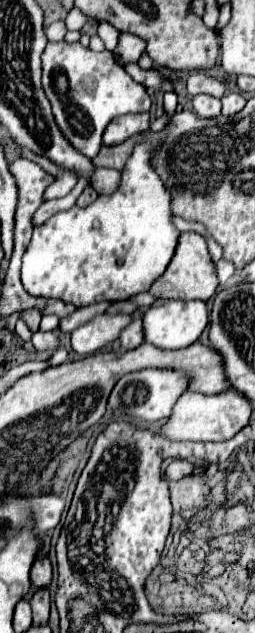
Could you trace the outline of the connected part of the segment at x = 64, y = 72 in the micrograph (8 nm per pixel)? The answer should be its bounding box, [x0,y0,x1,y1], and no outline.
[42,42,150,158]

